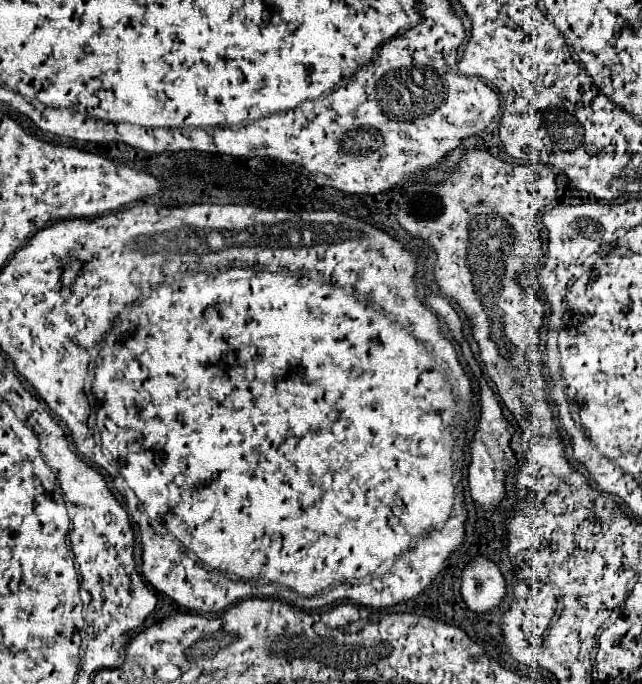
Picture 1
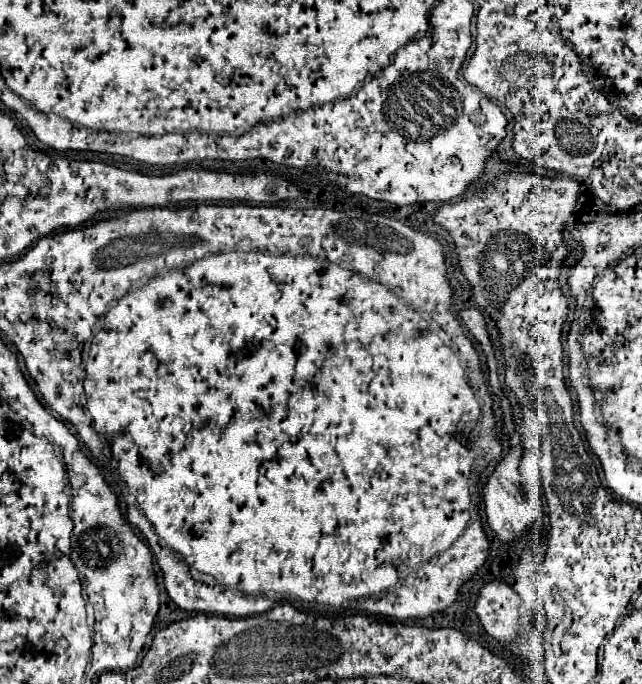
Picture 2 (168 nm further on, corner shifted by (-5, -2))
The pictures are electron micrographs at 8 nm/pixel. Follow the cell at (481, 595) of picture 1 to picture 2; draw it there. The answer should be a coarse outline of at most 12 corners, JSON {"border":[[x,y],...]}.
{"border":[[504,581],[480,589],[474,605],[498,641],[518,635],[520,597]]}

